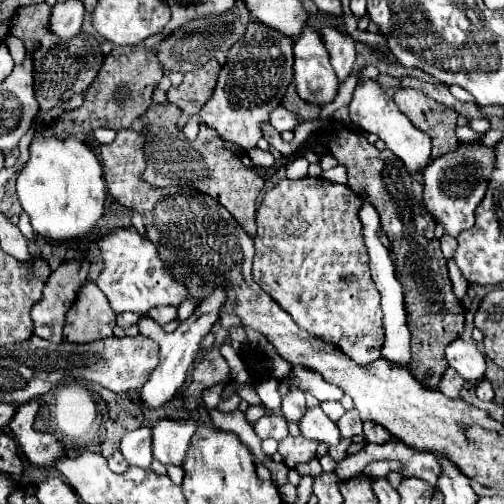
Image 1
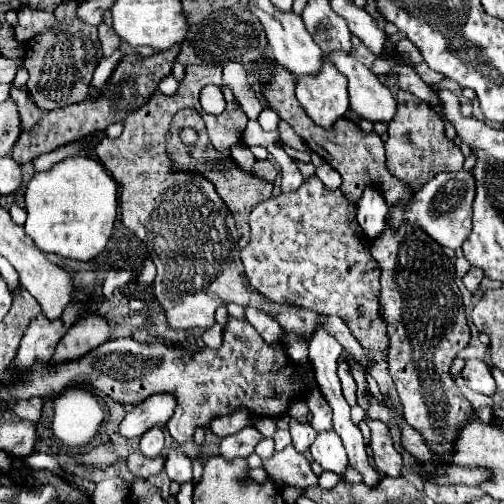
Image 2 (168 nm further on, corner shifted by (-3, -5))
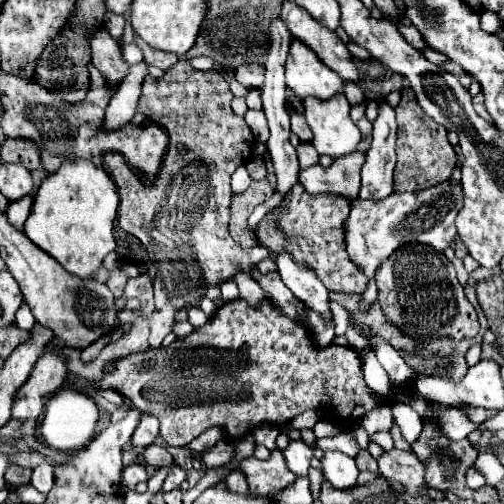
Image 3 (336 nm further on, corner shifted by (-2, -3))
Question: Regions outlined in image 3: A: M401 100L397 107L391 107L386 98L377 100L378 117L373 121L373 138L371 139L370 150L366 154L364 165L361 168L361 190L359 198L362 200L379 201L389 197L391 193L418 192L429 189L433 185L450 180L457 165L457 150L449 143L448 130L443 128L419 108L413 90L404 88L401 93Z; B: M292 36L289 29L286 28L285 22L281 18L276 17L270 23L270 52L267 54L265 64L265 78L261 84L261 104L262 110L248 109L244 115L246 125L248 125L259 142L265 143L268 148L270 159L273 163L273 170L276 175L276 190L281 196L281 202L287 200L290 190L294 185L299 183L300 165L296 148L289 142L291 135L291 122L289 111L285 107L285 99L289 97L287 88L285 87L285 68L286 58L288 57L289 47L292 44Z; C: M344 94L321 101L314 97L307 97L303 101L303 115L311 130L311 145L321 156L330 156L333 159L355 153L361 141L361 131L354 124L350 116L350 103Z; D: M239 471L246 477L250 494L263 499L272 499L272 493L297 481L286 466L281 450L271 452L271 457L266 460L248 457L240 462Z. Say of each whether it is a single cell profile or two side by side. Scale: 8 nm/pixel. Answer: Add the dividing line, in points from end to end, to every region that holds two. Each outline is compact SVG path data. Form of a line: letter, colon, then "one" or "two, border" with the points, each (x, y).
A: two, border (395, 108), (396, 161), (392, 171), (392, 187), (394, 191)
B: two, border (262, 110), (269, 130), (269, 137), (265, 143)
C: one
D: one

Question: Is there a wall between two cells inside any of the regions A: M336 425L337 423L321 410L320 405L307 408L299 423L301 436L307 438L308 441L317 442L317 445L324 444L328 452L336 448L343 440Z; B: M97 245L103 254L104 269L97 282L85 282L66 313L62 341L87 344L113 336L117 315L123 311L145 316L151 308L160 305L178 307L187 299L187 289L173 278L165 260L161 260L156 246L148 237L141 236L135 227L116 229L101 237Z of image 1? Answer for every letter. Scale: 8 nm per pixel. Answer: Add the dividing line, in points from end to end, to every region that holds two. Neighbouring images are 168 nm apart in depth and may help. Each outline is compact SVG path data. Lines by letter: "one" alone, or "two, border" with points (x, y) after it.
A: one
B: two, border (95, 282), (107, 299), (116, 315)

